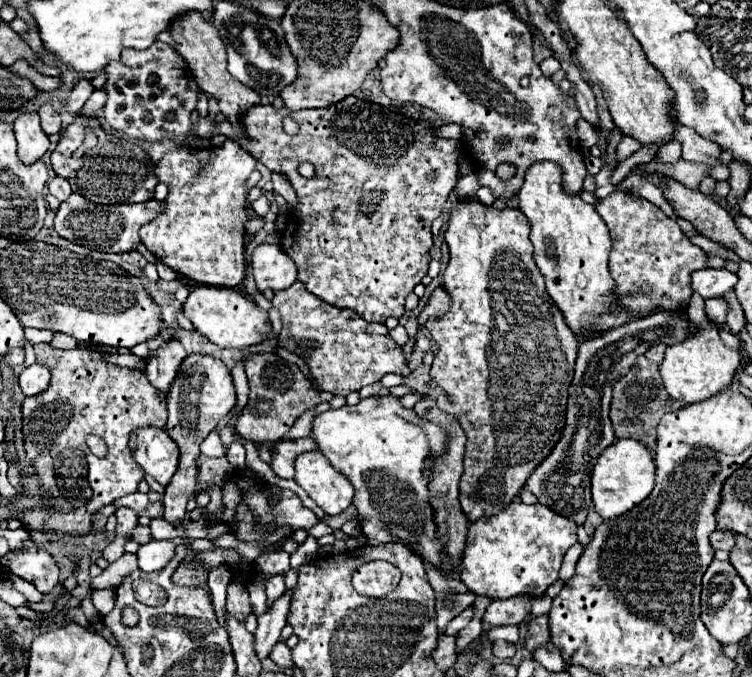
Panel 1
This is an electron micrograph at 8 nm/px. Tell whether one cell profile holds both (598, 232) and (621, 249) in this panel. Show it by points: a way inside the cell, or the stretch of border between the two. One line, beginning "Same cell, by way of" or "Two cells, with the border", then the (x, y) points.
Two cells, with the border (595, 204), (598, 215), (602, 217), (604, 223), (608, 226), (612, 240), (609, 272), (611, 278), (615, 281), (613, 294), (618, 304)

